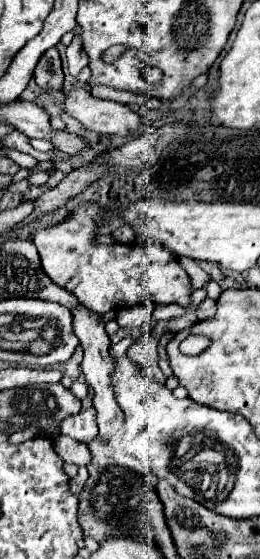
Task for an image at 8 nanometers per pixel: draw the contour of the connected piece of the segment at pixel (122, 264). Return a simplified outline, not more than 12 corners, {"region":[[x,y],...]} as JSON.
{"region":[[96,204],[38,230],[42,268],[98,314],[192,306],[164,248],[94,246]]}

